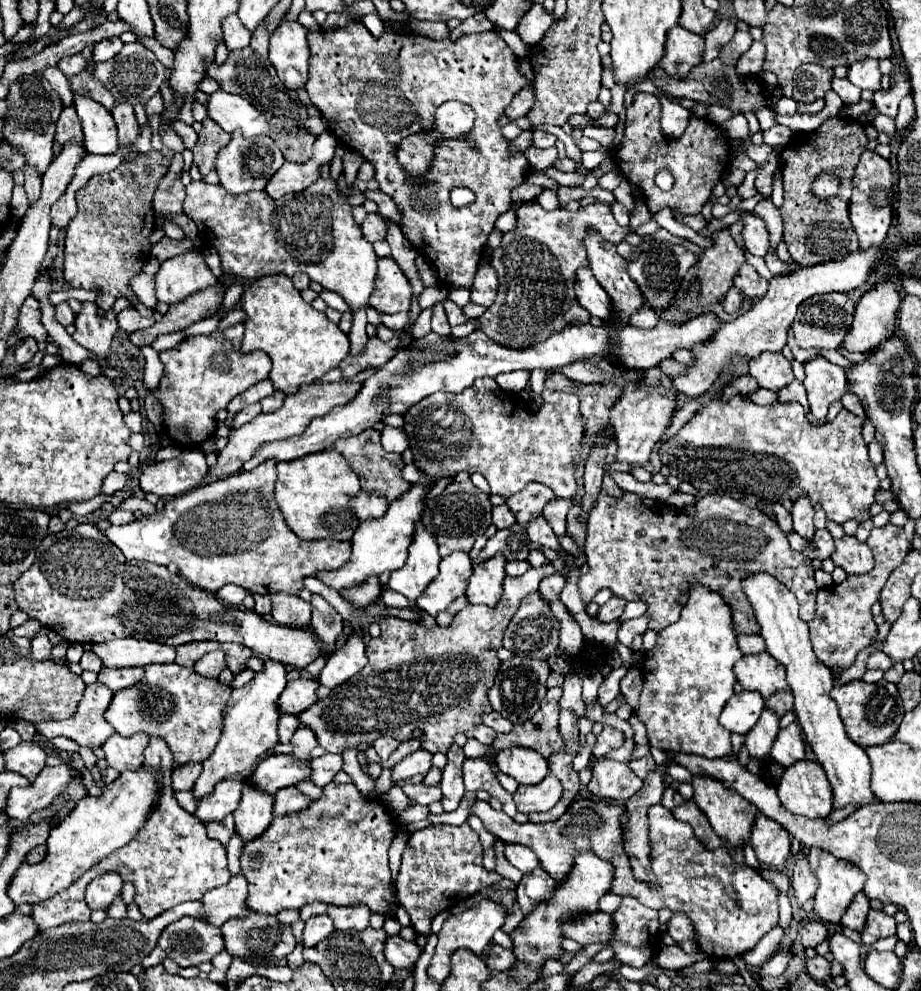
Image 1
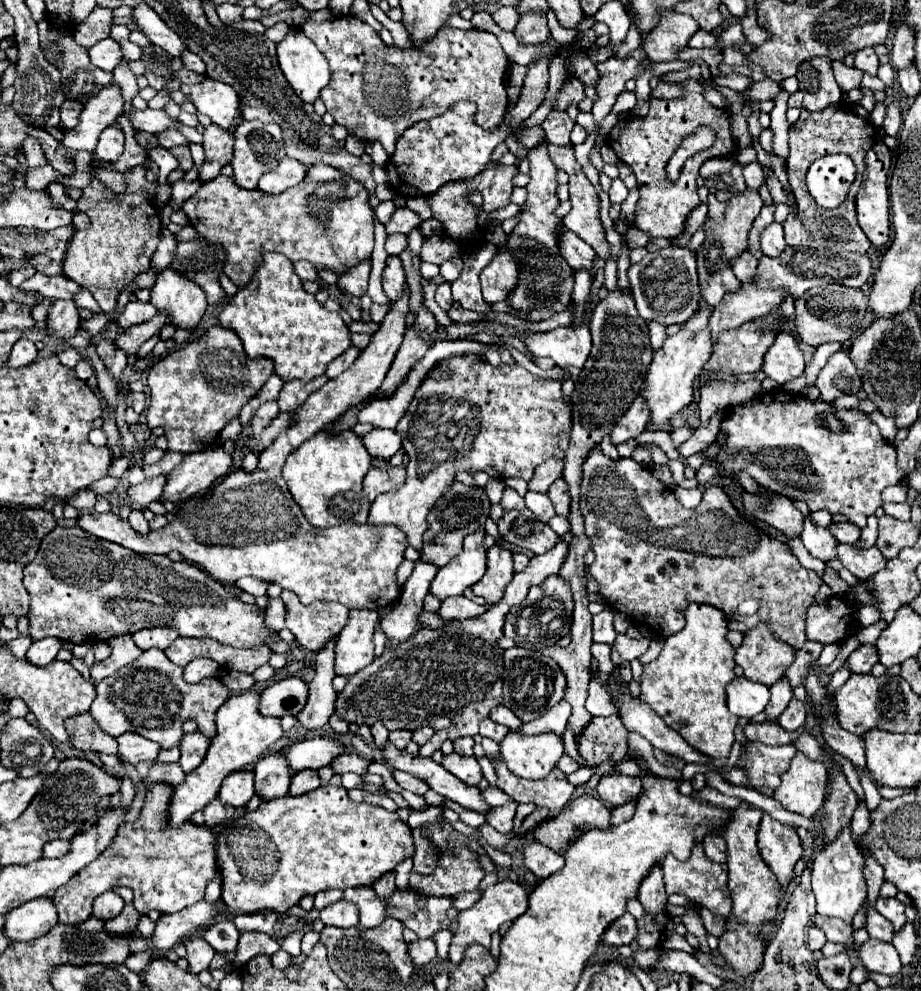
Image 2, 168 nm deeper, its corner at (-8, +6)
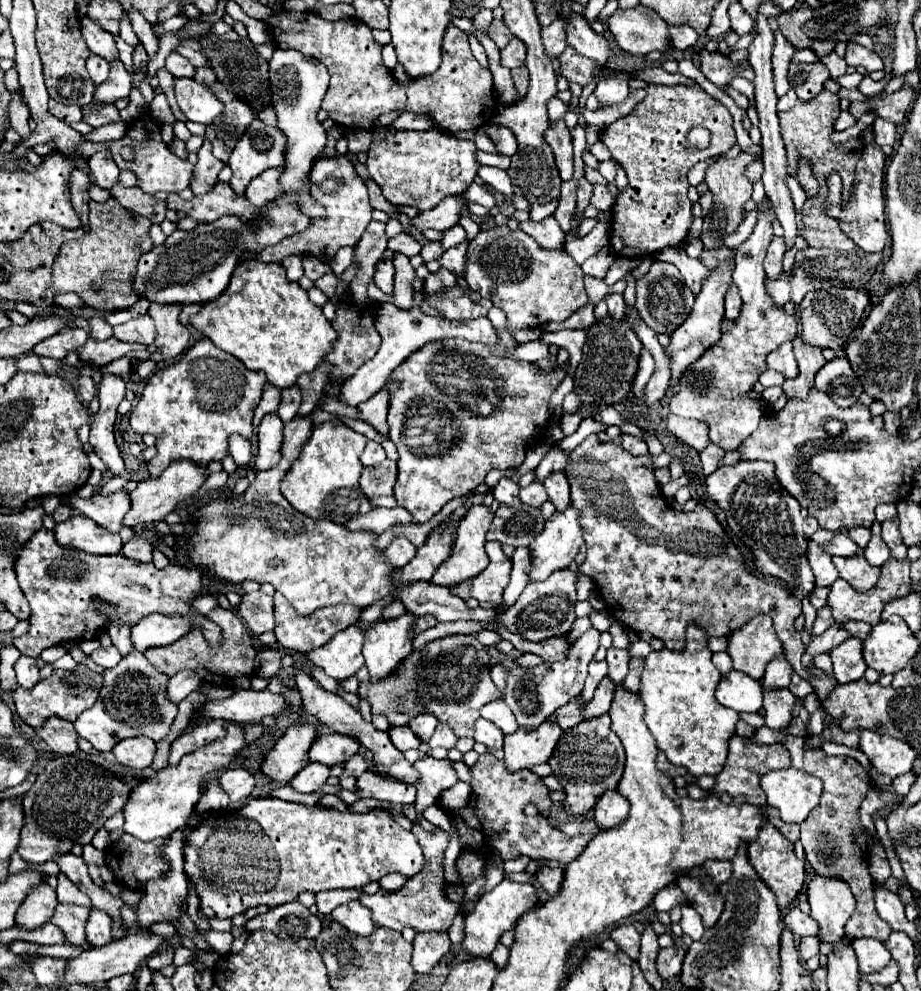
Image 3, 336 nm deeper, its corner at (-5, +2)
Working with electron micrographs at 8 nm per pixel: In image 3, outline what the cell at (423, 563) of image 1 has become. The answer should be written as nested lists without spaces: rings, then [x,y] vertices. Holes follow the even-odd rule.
[[[405,612],[395,620],[375,622],[365,632],[363,656],[373,680],[391,674],[397,664],[413,650],[413,622],[417,616]]]

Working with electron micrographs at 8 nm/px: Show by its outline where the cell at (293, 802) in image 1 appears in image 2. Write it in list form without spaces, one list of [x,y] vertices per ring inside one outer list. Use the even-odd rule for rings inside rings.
[[[302,770],[302,772],[296,772],[292,776],[292,784],[290,784],[292,796],[300,796],[300,794],[306,794],[306,792],[316,790],[316,788],[320,788],[318,770]]]

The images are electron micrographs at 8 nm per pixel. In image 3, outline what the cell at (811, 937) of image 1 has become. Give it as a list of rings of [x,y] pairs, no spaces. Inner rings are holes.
[[[801,938],[799,942],[799,954],[803,960],[809,960],[811,956],[819,954],[819,940],[817,938]]]

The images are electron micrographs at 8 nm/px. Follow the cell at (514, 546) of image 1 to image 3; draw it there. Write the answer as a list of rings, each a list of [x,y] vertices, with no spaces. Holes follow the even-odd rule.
[[[519,504],[515,508],[499,506],[493,524],[487,532],[487,540],[497,540],[509,546],[529,546],[529,542],[543,530],[543,516],[539,508]]]

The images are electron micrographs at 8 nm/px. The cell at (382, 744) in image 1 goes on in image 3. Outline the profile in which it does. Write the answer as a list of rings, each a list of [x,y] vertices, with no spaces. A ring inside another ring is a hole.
[[[401,726],[401,728],[391,728],[389,730],[389,736],[393,740],[393,744],[405,752],[405,750],[411,750],[411,748],[417,748],[421,744],[421,740],[411,732],[409,726]]]

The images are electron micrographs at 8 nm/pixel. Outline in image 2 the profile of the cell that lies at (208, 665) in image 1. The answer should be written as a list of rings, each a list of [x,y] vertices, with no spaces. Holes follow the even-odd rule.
[[[196,658],[192,660],[186,668],[184,668],[184,680],[188,684],[196,684],[204,678],[212,678],[218,674],[218,664],[214,660],[208,660],[208,658]]]

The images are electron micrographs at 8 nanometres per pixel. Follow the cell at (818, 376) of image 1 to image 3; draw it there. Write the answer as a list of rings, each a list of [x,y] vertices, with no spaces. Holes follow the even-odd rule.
[[[833,358],[827,362],[815,376],[815,388],[825,392],[841,408],[853,406],[863,392],[847,358]]]

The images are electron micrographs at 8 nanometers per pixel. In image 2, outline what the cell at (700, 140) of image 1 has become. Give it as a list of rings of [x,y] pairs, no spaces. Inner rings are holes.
[[[688,80],[688,90],[682,98],[674,100],[664,100],[664,98],[652,98],[650,100],[650,110],[646,118],[636,120],[636,118],[624,118],[620,120],[608,134],[608,144],[616,152],[616,156],[628,164],[638,180],[638,190],[640,190],[640,200],[636,204],[634,212],[634,228],[644,230],[650,234],[650,238],[676,238],[684,230],[684,222],[688,214],[700,204],[698,200],[698,170],[700,166],[716,156],[730,156],[730,152],[736,150],[736,144],[730,134],[730,116],[726,110],[714,108],[710,102],[704,98],[704,88],[696,80]],[[698,126],[710,126],[716,130],[716,142],[712,148],[702,150],[688,158],[684,162],[684,168],[680,172],[680,178],[672,182],[666,176],[666,164],[680,146],[680,142],[694,132]]]

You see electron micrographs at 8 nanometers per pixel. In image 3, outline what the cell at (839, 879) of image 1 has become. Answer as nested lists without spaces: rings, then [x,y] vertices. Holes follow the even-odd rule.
[[[815,876],[807,884],[807,900],[811,904],[811,916],[819,922],[821,942],[837,942],[845,934],[845,922],[855,910],[849,884],[839,876]]]

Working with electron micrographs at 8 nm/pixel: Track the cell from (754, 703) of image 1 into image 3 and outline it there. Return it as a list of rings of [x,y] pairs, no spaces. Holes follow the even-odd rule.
[[[731,670],[725,674],[717,686],[715,698],[719,704],[735,710],[735,712],[759,712],[763,706],[763,688],[759,680],[745,676],[743,672]]]

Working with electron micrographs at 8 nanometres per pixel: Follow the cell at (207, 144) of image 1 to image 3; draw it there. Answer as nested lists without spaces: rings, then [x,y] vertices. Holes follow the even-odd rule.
[[[205,138],[201,150],[197,152],[197,166],[193,170],[193,180],[191,180],[191,190],[195,194],[205,194],[209,192],[215,184],[217,184],[217,174],[227,166],[227,164],[221,164],[221,160],[217,160],[213,154],[211,154],[211,144],[209,140]]]

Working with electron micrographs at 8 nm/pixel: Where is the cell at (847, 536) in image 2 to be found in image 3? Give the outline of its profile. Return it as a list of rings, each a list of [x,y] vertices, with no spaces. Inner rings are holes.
[[[853,528],[853,530],[849,530],[849,538],[855,544],[859,544],[861,548],[865,548],[867,542],[869,542],[869,538],[871,538],[871,530],[869,528]]]

